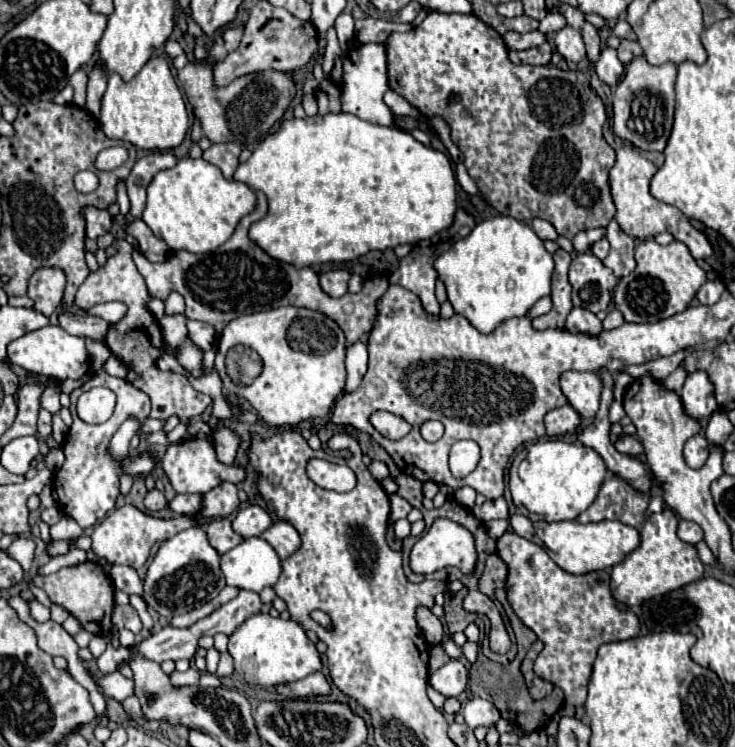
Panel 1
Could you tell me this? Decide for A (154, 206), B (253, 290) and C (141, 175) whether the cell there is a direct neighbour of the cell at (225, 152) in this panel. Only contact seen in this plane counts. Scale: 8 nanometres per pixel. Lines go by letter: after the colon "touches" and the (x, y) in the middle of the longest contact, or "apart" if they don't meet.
A: touches (217, 167)
B: apart
C: apart

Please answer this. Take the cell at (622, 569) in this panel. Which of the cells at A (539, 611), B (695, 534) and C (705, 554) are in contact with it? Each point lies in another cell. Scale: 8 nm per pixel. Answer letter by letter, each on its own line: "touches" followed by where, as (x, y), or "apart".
A: touches (613, 595)
B: touches (679, 536)
C: touches (698, 556)

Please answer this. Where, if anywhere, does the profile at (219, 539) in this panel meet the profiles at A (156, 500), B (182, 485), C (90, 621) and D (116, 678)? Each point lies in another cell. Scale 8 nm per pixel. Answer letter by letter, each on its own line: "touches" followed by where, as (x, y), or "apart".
A: apart
B: apart
C: apart
D: apart

